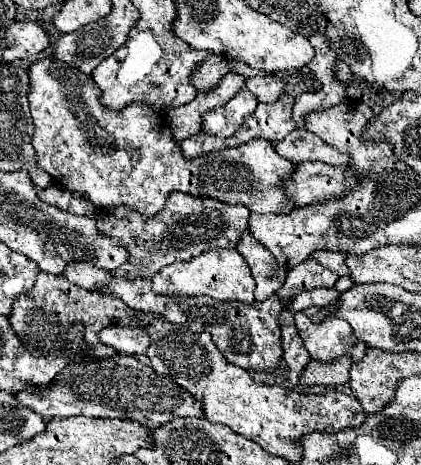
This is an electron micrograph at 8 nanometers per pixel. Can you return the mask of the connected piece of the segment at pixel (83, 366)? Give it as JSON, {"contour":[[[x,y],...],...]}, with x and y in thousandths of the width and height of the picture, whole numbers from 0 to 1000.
{"contour":[[[273,763],[264,772],[216,776],[216,781],[178,781],[154,789],[131,815],[131,832],[112,841],[112,849],[36,849],[50,867],[64,867],[83,888],[102,892],[102,901],[131,897],[278,897],[278,901],[316,901],[359,923],[387,918],[416,897],[487,897],[482,871],[435,832],[425,832],[401,811],[368,802],[363,789],[340,785],[321,768]]]}

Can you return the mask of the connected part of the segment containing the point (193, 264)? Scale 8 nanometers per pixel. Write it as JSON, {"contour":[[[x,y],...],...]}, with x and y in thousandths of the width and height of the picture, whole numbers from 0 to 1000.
{"contour":[[[501,535],[454,561],[416,561],[387,574],[378,587],[363,591],[363,626],[382,634],[416,634],[416,639],[463,639],[463,634],[496,634],[520,647],[572,647],[601,652],[601,622],[606,604],[582,557],[558,535]]]}

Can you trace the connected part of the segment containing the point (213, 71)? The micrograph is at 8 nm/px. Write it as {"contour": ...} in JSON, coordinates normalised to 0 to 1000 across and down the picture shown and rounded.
{"contour":[[[501,123],[501,127],[492,127],[492,135],[482,135],[473,148],[463,148],[458,183],[468,187],[468,196],[492,196],[492,191],[501,191],[506,178],[520,178],[520,170],[544,153],[549,148],[534,135],[534,127]]]}

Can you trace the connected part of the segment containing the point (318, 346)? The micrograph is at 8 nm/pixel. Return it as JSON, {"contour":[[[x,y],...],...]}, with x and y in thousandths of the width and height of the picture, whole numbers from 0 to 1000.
{"contour":[[[705,669],[701,673],[701,699],[705,699],[705,708],[724,733],[724,746],[734,755],[739,772],[748,772],[748,776],[786,776],[786,772],[800,772],[810,763],[824,763],[838,776],[853,776],[867,763],[872,746],[862,738],[853,738],[853,729],[843,729],[834,703],[805,682],[777,682],[758,699],[743,699],[720,669]]]}

